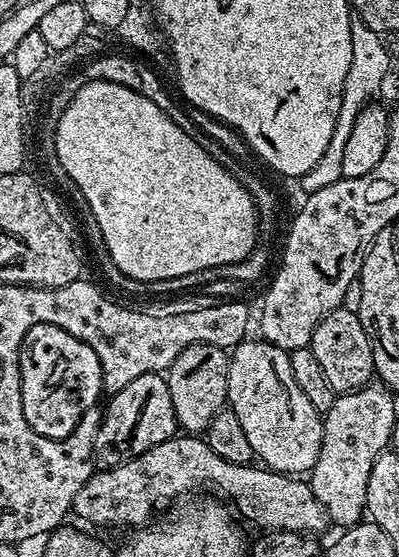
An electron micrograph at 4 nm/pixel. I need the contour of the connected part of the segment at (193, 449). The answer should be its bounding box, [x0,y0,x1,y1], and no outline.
[71,436,329,535]

